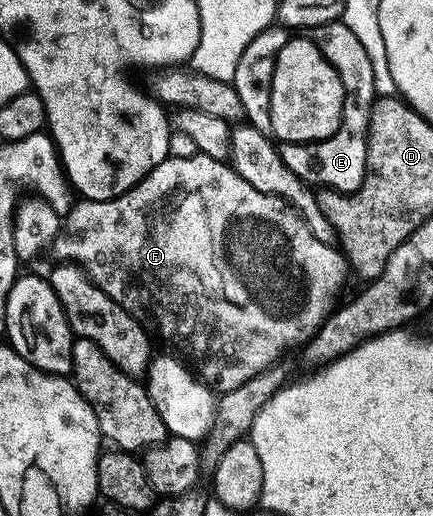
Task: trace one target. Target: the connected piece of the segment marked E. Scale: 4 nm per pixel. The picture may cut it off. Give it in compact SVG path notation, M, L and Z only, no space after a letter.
M342 21L310 28L309 38L319 46L337 71L344 86L343 120L335 135L313 143L284 143L278 148L281 161L304 183L315 189L330 189L336 193L354 193L367 176L367 134L371 125L371 110L377 98L374 89L372 62L356 34Z

